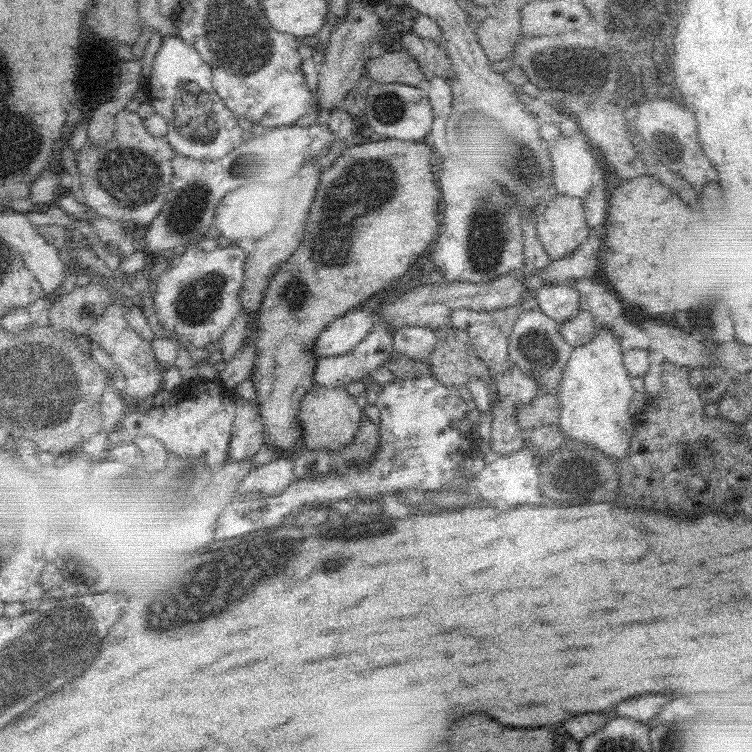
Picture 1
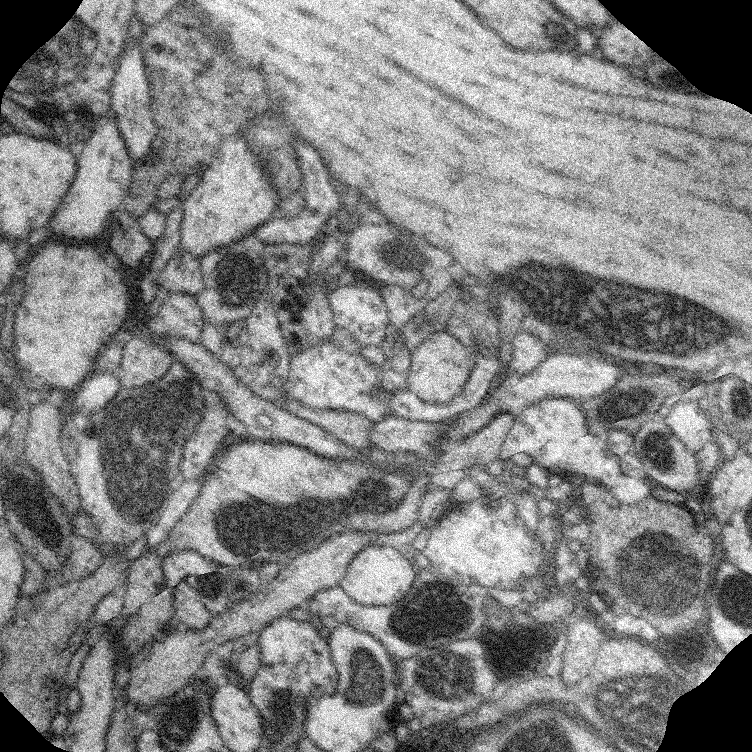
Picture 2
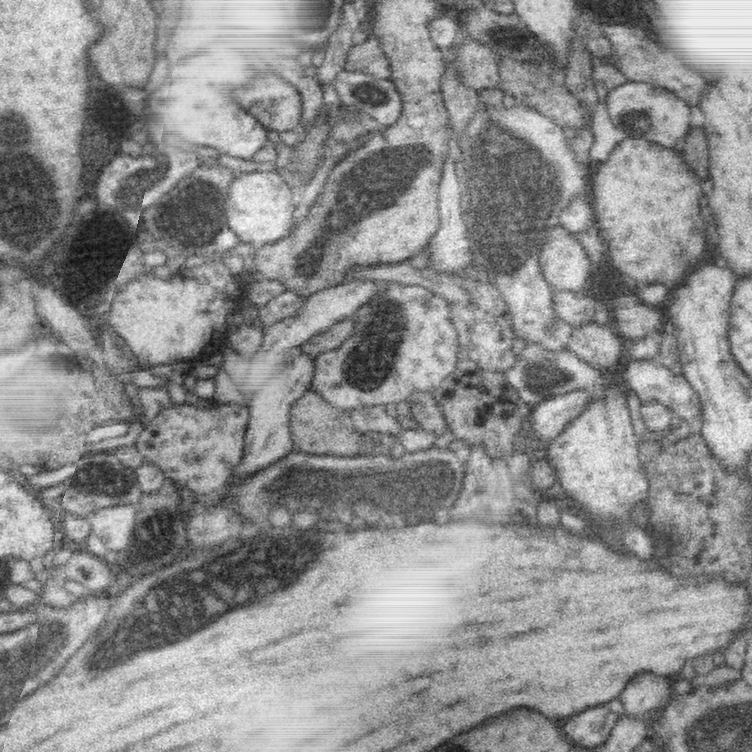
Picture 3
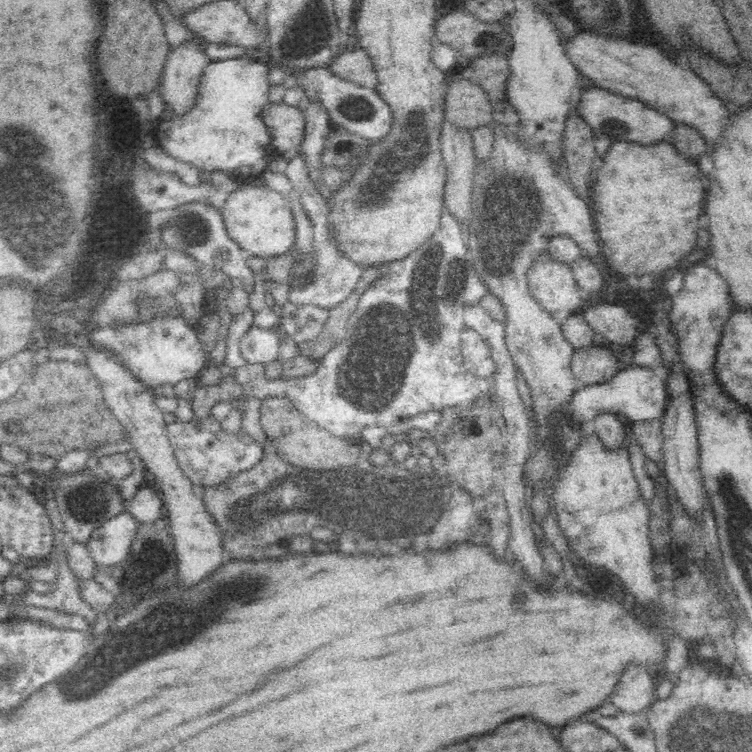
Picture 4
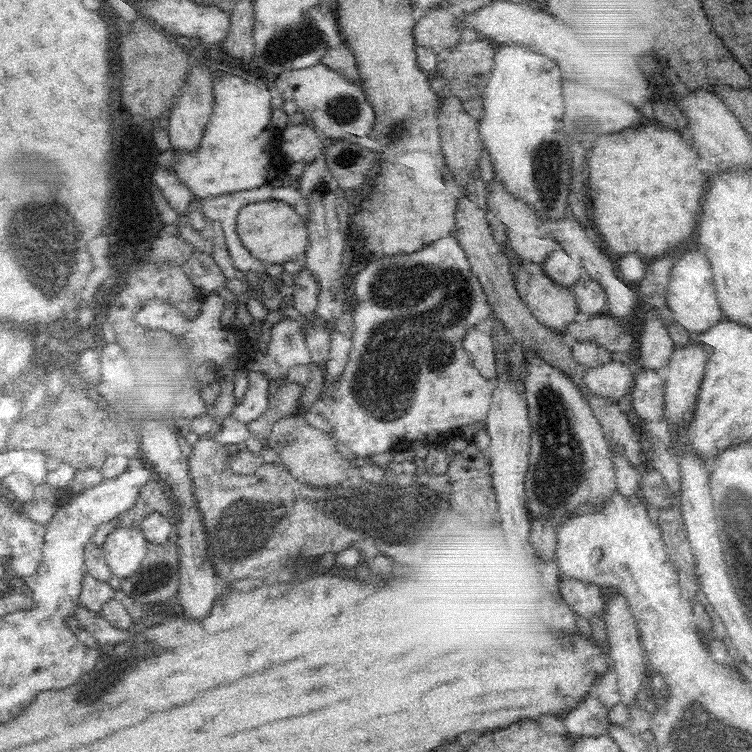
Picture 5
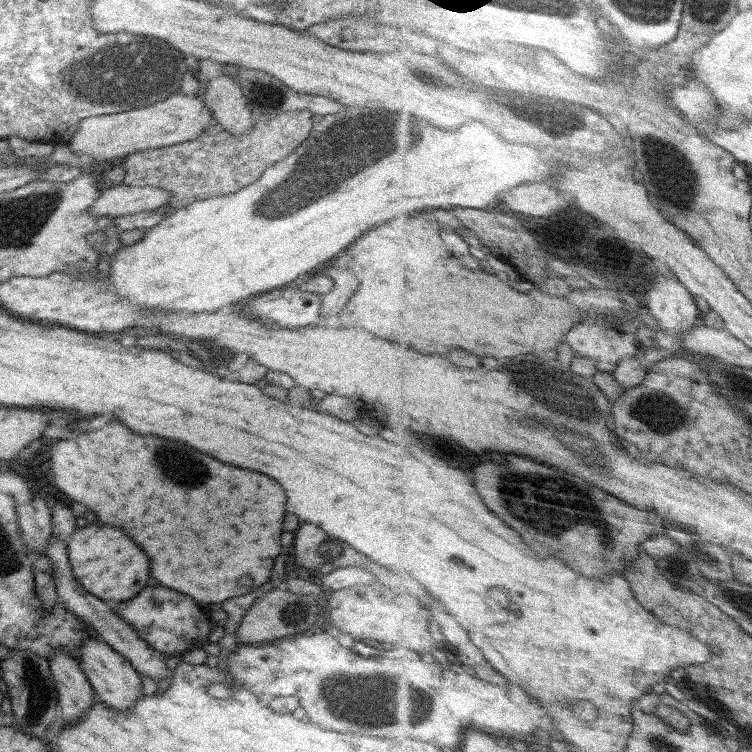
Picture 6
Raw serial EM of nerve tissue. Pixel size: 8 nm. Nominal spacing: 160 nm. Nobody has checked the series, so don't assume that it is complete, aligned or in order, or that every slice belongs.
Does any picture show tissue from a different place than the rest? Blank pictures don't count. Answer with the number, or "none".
6

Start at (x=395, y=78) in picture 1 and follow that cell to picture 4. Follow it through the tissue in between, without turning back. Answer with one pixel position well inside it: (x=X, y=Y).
(x=353, y=65)

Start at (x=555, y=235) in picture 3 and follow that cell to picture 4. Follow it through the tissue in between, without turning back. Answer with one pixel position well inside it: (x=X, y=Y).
(x=551, y=282)

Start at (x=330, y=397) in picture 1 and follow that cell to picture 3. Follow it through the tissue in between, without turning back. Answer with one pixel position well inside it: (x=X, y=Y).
(x=316, y=428)

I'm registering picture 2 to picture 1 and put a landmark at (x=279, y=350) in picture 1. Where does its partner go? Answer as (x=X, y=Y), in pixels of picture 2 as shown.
(x=426, y=461)

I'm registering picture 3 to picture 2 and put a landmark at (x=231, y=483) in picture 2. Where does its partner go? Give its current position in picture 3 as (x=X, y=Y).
(x=419, y=201)

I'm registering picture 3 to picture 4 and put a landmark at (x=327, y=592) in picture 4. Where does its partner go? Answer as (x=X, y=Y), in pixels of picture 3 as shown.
(x=329, y=583)

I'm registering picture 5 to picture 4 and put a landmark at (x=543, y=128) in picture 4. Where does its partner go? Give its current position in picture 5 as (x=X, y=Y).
(x=535, y=123)

